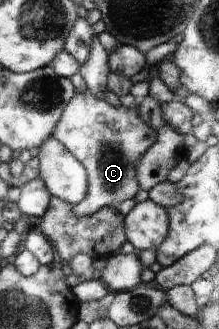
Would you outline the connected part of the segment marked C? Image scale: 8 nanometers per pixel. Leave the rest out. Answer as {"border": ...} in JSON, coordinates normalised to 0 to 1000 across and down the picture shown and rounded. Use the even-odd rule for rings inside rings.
{"border":[[[406,277],[329,295],[233,413],[397,508],[402,587],[365,620],[333,626],[352,660],[420,653],[484,626],[534,632],[562,611],[607,605],[639,574],[616,502],[717,429],[717,398],[644,359],[630,325],[534,325]]]}

